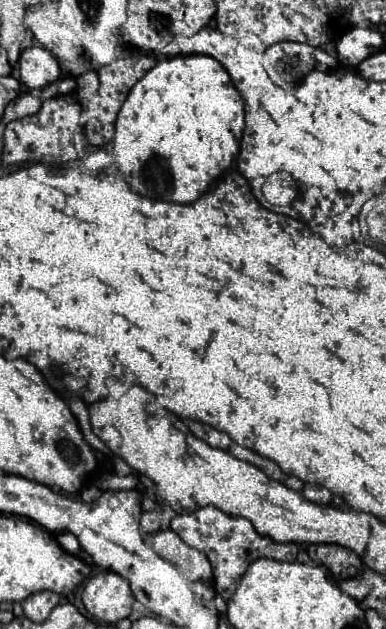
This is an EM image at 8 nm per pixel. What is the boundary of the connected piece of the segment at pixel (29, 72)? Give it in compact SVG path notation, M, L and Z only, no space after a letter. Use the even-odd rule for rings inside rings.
M29 46L21 54L19 74L27 88L43 88L45 84L57 80L61 70L57 58L49 50L43 50L43 46Z

